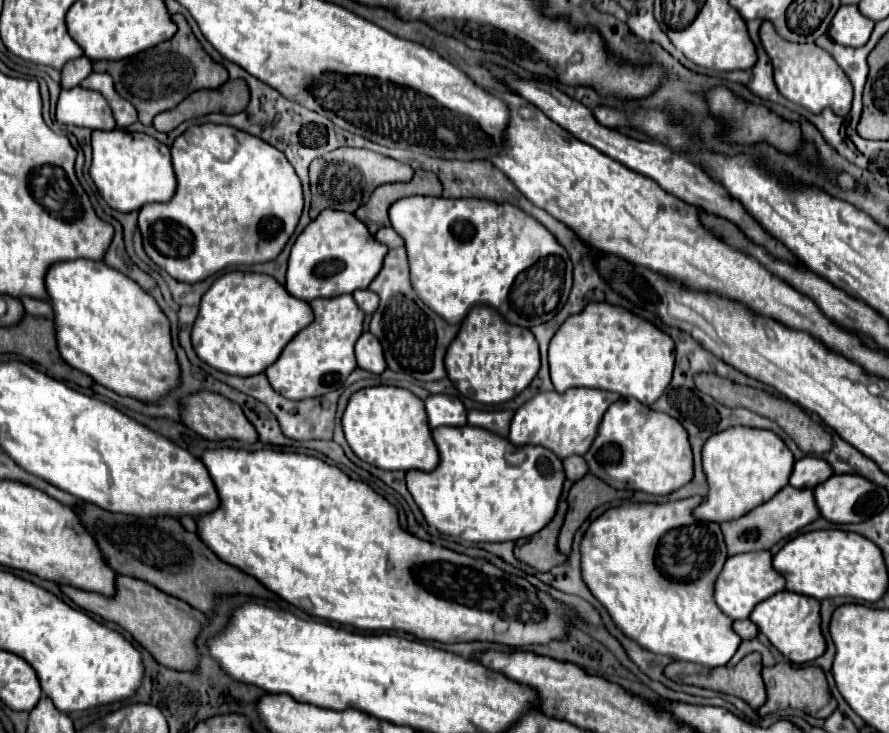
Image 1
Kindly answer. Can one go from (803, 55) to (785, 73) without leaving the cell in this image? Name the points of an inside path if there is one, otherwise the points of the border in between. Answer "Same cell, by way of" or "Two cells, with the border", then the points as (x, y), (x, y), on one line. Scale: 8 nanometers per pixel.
Same cell, by way of (786, 70)

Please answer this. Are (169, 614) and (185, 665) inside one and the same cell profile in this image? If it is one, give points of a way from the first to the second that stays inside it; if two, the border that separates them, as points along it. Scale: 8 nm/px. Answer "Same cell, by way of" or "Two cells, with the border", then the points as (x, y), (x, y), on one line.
Same cell, by way of (182, 639)

